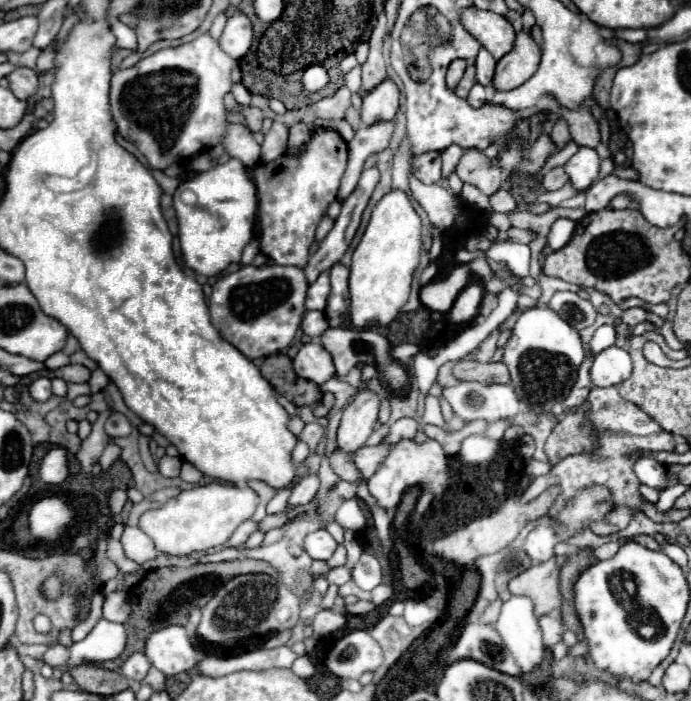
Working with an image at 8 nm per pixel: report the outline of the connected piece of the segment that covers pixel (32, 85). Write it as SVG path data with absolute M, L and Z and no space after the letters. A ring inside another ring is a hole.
M18 67L6 79L10 81L12 93L22 101L30 101L38 91L38 71L34 71L34 69Z

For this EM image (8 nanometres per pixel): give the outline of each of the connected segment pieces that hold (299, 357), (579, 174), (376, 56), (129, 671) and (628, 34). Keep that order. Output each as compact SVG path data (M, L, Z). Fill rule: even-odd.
M316 341L306 343L294 357L294 371L298 377L322 385L334 375L332 357Z
M580 147L566 163L566 173L570 177L572 187L578 191L588 189L598 175L598 167L600 167L600 159L596 151L590 147Z
M378 15L378 23L370 37L370 53L366 63L362 65L362 91L372 91L378 83L386 79L386 63L382 55L382 43L386 37L386 17Z
M132 653L122 665L122 675L134 681L142 681L146 671L148 671L148 657L144 653Z
M618 29L616 35L628 43L640 43L646 39L646 29Z

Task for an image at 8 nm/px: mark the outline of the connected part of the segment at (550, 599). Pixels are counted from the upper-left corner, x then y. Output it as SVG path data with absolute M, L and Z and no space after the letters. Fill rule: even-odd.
M552 557L546 563L532 565L530 569L522 571L518 577L510 581L512 595L526 595L536 605L536 615L546 615L550 611L556 611L562 607L562 595L560 595L560 581L558 581L560 565L556 557Z

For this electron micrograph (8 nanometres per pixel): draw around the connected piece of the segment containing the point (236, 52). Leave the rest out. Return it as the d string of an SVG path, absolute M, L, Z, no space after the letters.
M234 13L228 17L226 29L220 37L220 47L234 59L240 59L246 55L252 43L252 21L244 13Z

